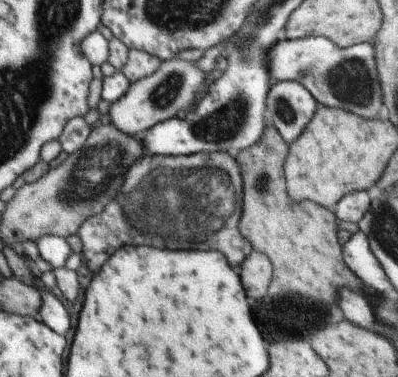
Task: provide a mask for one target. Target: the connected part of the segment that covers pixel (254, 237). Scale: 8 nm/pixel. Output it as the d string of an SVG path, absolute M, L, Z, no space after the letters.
M269 120L260 142L235 155L234 160L242 179L239 231L253 249L264 253L273 263L273 285L277 287L269 285L269 295L279 297L283 293L299 293L329 303L333 301L337 287L359 285L359 279L343 261L334 212L312 201L296 202L289 197L284 172L289 148L289 144Z

